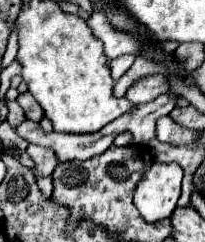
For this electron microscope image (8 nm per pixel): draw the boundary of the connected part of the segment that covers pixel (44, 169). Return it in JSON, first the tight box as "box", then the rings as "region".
{"box":[26,145,56,179],"region":[[[28,145],[26,153],[32,157],[34,161],[34,175],[36,179],[40,177],[50,177],[54,167],[56,167],[56,159],[54,153],[48,147],[40,147],[40,145]]]}

